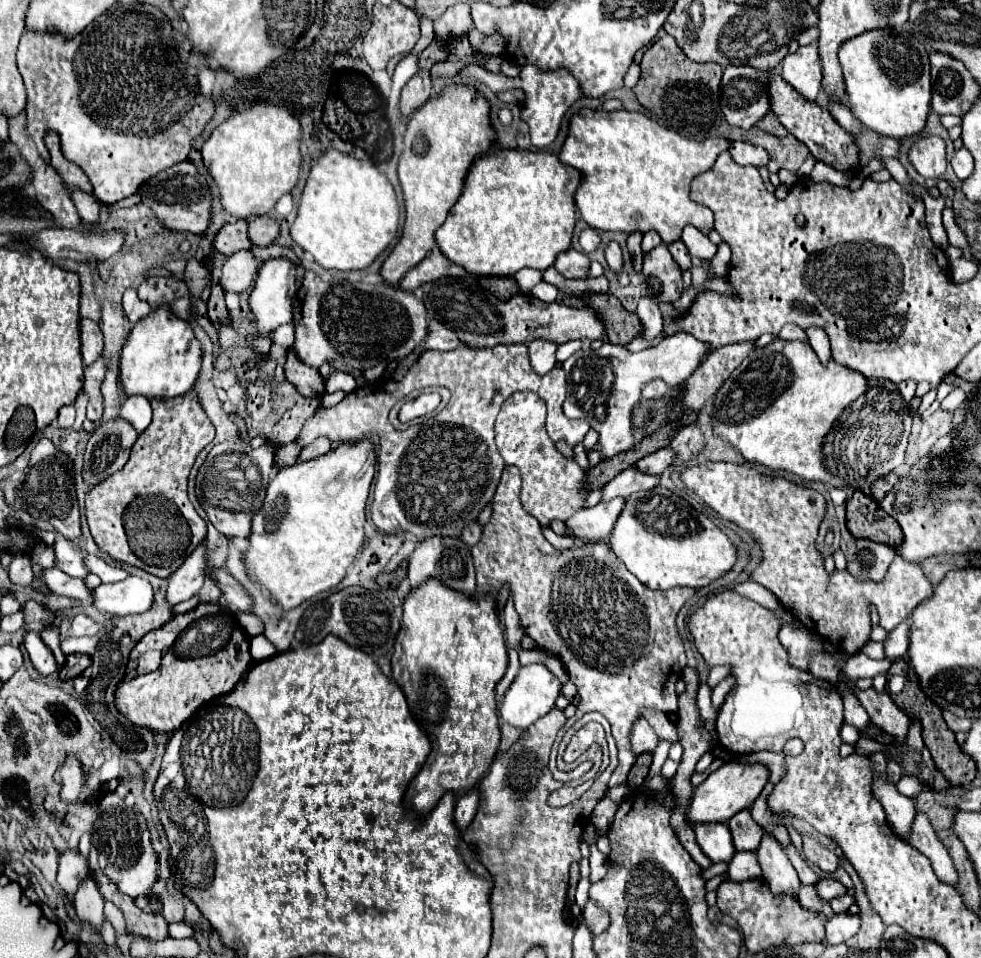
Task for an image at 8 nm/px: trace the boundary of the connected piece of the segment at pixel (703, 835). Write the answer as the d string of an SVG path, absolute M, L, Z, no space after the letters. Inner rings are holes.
M727 823L695 825L693 831L699 847L711 861L731 861L731 857L735 855L735 847Z

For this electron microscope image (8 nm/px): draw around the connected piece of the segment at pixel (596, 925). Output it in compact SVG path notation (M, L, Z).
M587 899L587 905L585 905L581 917L585 917L585 921L589 923L589 929L593 931L593 935L599 935L611 923L611 919L607 917L607 911L599 909L599 905L595 905L595 901L591 901L591 899Z

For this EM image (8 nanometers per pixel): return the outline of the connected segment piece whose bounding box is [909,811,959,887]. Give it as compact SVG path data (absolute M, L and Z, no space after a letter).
M917 811L915 823L913 823L913 831L911 831L911 837L909 837L909 845L915 847L917 851L921 851L931 861L933 871L939 877L939 881L957 887L959 875L957 875L955 867L953 867L949 851L941 843L941 839L935 833L929 817L923 811Z

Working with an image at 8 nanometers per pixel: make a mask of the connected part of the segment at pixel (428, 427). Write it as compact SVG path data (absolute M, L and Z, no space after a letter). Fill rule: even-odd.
M497 345L497 347L493 347L493 349L467 349L467 347L459 347L459 349L451 349L451 351L425 351L425 353L411 365L411 369L407 371L407 375L405 375L401 381L387 381L387 383L377 383L377 385L365 385L365 387L359 387L359 389L351 391L341 403L337 403L337 405L333 405L333 407L319 407L319 413L315 413L315 417L309 417L309 419L305 421L305 425L303 425L303 429L301 429L299 437L297 437L297 443L299 443L301 447L307 447L307 445L311 445L311 441L313 441L315 437L319 437L319 435L327 435L333 445L339 445L339 443L345 443L345 441L357 441L357 439L361 439L361 437L373 437L373 439L377 439L377 445L379 445L379 461L377 461L377 479L375 479L375 501L373 501L373 505L371 505L371 519L373 519L373 523L377 525L377 529L387 531L387 533L409 531L409 533L413 533L419 541L421 541L421 539L427 539L427 537L433 537L433 535L451 535L451 537L457 537L457 535L461 535L461 531L463 531L465 525L469 525L471 521L477 519L477 515L481 513L483 505L487 505L487 503L493 499L493 495L495 495L497 483L499 483L501 473L503 473L503 469L505 469L505 463L503 463L503 459L501 459L501 455L499 455L499 451L497 451L497 445L495 445L493 423L495 423L495 417L497 417L497 413L499 413L501 403L503 403L509 395L513 395L515 391L523 391L523 389L535 391L535 393L539 393L539 397L545 399L547 407L545 426L549 437L551 437L553 441L565 439L565 441L573 447L577 441L581 441L581 439L585 437L585 433L589 431L587 421L583 421L583 419L569 419L569 417L563 415L563 409L561 409L561 407L563 407L563 399L565 399L565 373L563 373L563 369L561 369L561 367L555 367L555 369L551 369L551 373L537 375L537 373L531 369L531 363L529 363L529 357L527 357L527 345ZM431 385L441 385L441 387L447 387L447 389L451 391L451 399L449 399L447 407L445 407L443 411L439 411L437 415L433 415L431 419L427 419L425 425L411 425L411 427L405 429L405 431L395 429L395 427L387 421L387 415L389 415L391 407L393 407L397 401L401 401L405 395L409 395L411 391L421 389L421 387L431 387Z

